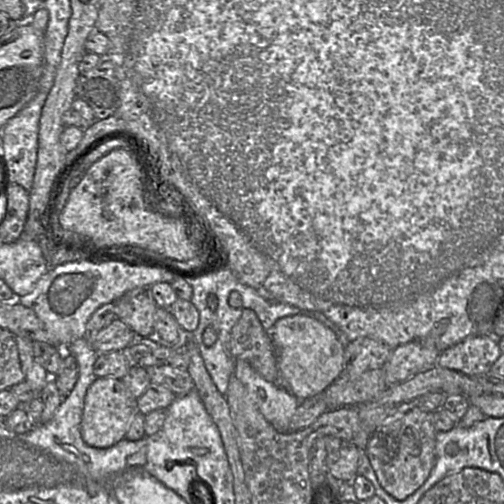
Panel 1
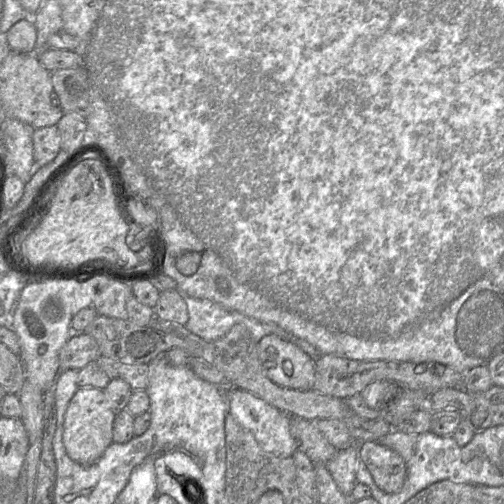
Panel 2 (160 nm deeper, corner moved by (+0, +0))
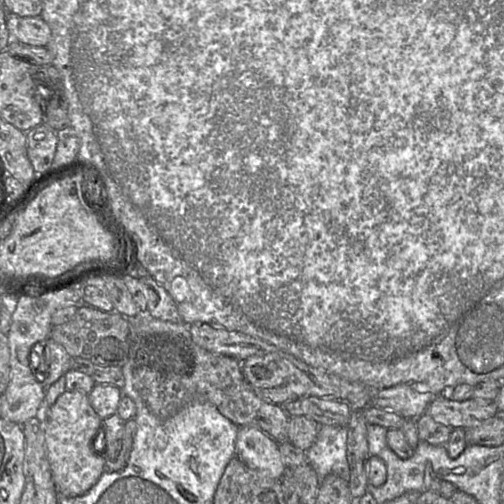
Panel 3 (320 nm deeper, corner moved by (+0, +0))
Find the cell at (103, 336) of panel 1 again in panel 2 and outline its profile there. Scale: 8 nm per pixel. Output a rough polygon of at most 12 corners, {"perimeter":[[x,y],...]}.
{"perimeter":[[81,332],[59,352],[59,374],[80,370],[101,356],[96,340]]}

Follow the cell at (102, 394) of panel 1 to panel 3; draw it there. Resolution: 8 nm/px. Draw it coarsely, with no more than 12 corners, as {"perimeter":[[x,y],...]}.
{"perimeter":[[67,390],[42,417],[58,496],[85,494],[106,470],[103,420]]}

